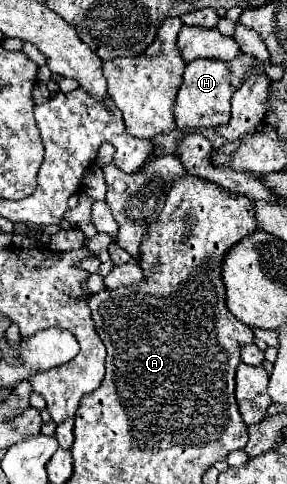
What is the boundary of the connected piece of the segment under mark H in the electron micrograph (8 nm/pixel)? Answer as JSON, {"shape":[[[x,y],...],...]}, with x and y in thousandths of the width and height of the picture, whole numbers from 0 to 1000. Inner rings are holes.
{"shape":[[[826,114],[805,130],[784,126],[666,126],[645,138],[638,171],[617,192],[610,209],[610,254],[624,267],[742,267],[763,258],[784,258],[805,242],[805,200],[812,192],[847,176],[868,147],[899,134],[868,114]]]}

